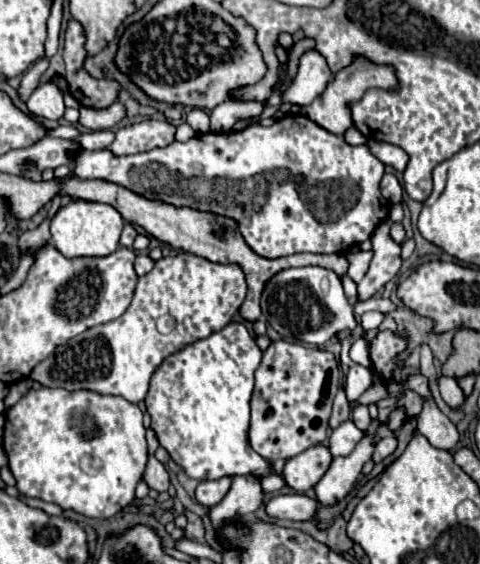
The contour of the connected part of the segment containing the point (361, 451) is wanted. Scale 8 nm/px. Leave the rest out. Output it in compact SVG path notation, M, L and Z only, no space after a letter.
M365 436L357 448L343 458L333 458L325 476L315 484L315 500L321 506L333 506L341 502L360 479L361 468L371 460L373 444L371 436Z

